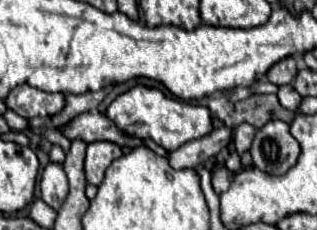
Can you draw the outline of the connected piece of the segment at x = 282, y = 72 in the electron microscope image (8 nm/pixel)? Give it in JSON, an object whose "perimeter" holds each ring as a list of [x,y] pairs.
{"perimeter":[[[291,56],[279,60],[277,64],[273,64],[269,70],[267,70],[267,78],[269,82],[277,84],[277,86],[283,86],[283,84],[291,84],[293,78],[297,74],[297,68],[295,68],[295,60]]]}

